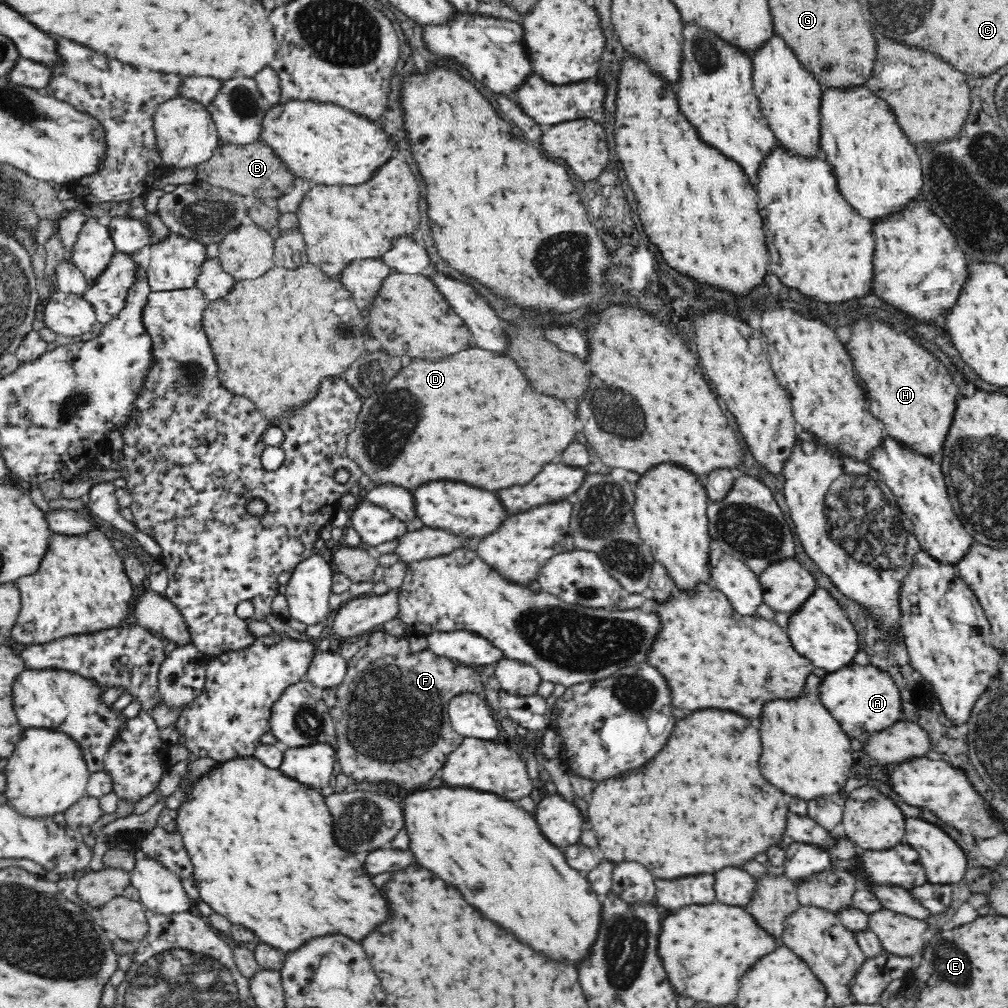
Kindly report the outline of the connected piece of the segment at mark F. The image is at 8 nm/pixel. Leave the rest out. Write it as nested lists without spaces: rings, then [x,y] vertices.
[[[373,633],[368,644],[348,661],[344,684],[332,690],[323,690],[324,700],[338,730],[337,759],[342,774],[350,777],[351,782],[386,781],[396,784],[402,790],[422,790],[422,786],[430,782],[434,774],[442,768],[448,754],[465,739],[452,728],[447,706],[450,699],[458,695],[483,696],[485,677],[467,665],[437,656],[428,649],[423,652],[412,652],[413,648],[410,641],[401,633]]]

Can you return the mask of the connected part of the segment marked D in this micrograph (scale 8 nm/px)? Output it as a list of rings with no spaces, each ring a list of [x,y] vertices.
[[[474,346],[439,359],[413,358],[412,362],[408,366],[402,367],[400,372],[397,372],[395,377],[380,392],[365,397],[357,419],[356,430],[349,436],[347,449],[349,457],[358,464],[376,487],[394,485],[410,492],[416,492],[428,482],[452,480],[452,482],[464,482],[464,484],[486,488],[486,490],[500,490],[500,488],[512,488],[512,486],[528,484],[536,474],[540,474],[540,470],[546,464],[554,462],[566,450],[566,446],[574,440],[574,434],[576,434],[574,420],[576,418],[578,415],[574,416],[572,412],[568,412],[568,408],[560,400],[534,392],[528,386],[526,376],[522,374],[522,370],[512,356],[496,356],[492,351],[488,352],[486,349]]]

